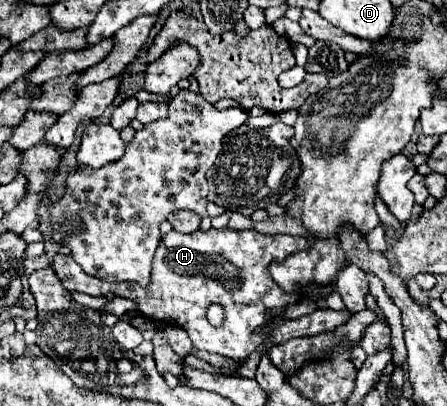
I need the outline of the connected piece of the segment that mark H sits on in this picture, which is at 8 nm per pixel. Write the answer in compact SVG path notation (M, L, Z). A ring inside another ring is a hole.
M212 227L210 231L198 231L190 235L170 231L160 241L154 259L152 283L146 289L134 283L110 285L98 281L96 277L82 273L82 267L78 267L78 263L68 255L56 255L52 263L54 269L58 269L60 281L68 291L86 293L92 297L116 291L118 295L136 301L138 311L144 313L148 319L184 327L196 349L204 349L210 353L230 357L234 361L242 361L250 353L254 353L254 349L264 341L254 339L252 333L258 327L266 327L270 323L266 313L270 311L274 317L284 317L286 307L296 305L300 301L298 293L286 293L278 289L276 281L268 271L270 263L282 261L288 255L304 249L310 249L310 241L304 237L264 235L256 229L234 231L230 227ZM212 303L226 307L226 317L220 327L212 327L206 319L206 309Z

